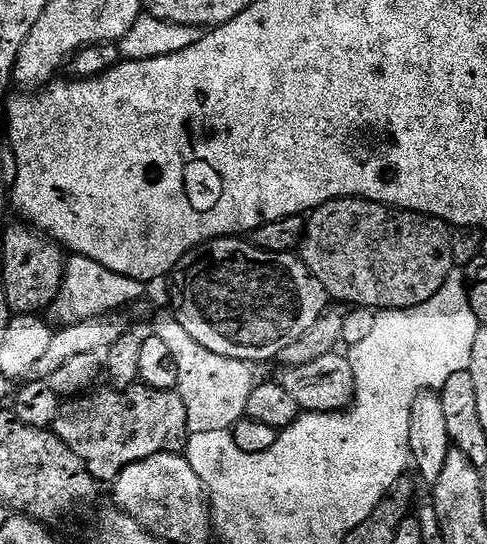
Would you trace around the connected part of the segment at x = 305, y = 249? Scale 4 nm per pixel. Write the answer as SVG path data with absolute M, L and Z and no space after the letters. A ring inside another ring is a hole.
M347 196L312 209L304 225L304 240L298 255L333 301L349 300L349 305L358 308L399 310L422 306L422 302L430 302L430 298L442 290L454 270L452 235L453 229L437 216L423 216L421 212L407 212L373 200Z

